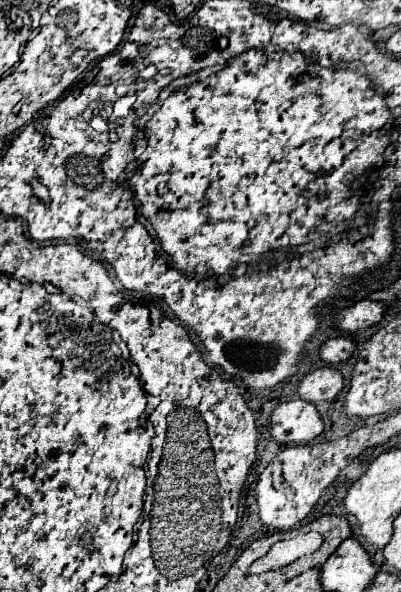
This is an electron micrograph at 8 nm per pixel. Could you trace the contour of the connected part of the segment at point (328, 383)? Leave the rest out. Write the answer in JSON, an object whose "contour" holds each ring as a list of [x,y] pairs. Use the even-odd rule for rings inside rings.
{"contour":[[[323,366],[309,372],[297,384],[297,394],[307,402],[319,402],[319,400],[333,400],[341,392],[341,388],[343,376],[335,368]]]}

